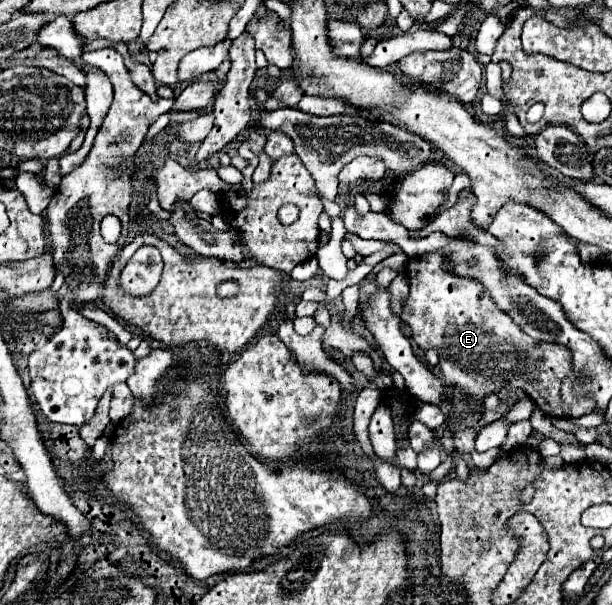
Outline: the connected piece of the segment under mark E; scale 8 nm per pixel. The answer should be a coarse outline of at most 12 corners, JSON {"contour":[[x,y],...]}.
{"contour":[[444,250],[410,258],[400,318],[470,410],[522,388],[546,416],[574,396],[572,354],[528,338]]}

